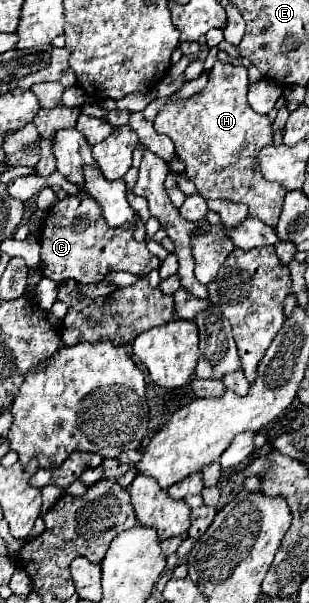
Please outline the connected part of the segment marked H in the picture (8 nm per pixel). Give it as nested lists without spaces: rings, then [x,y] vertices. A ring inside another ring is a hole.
[[[215,62],[205,90],[187,100],[167,100],[153,126],[175,144],[177,158],[185,164],[185,176],[197,186],[203,198],[225,198],[249,206],[249,216],[275,228],[285,188],[267,182],[259,168],[259,152],[271,146],[271,124],[247,104],[247,68],[229,62]]]

